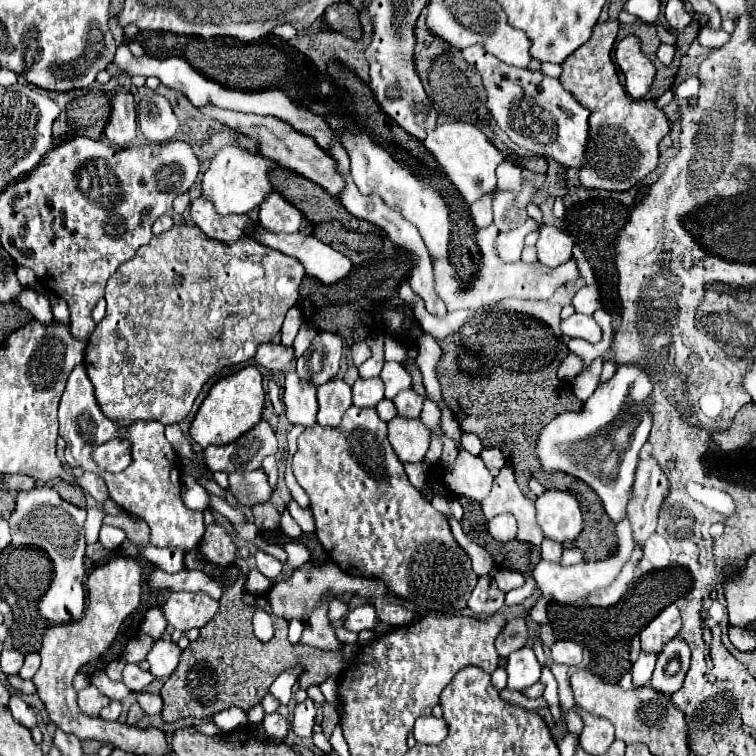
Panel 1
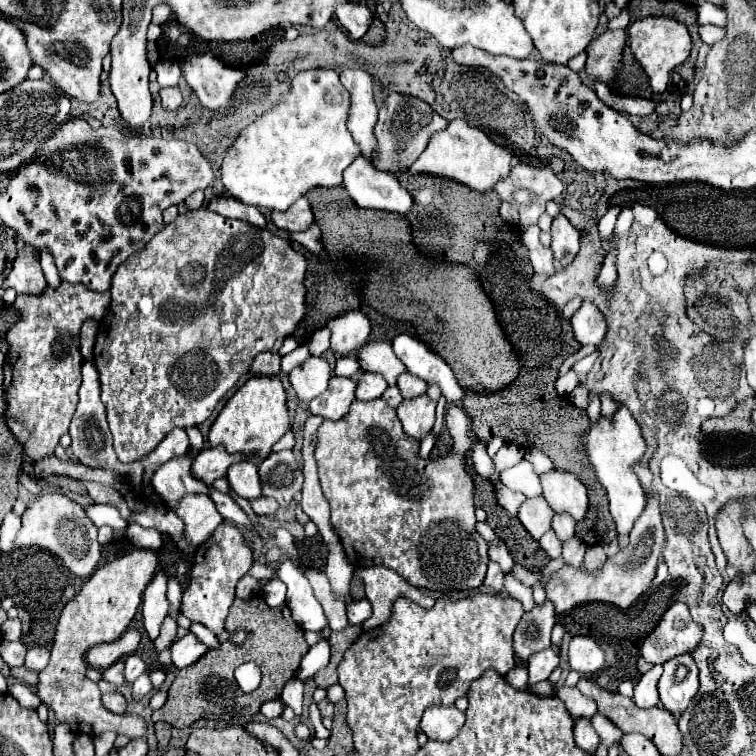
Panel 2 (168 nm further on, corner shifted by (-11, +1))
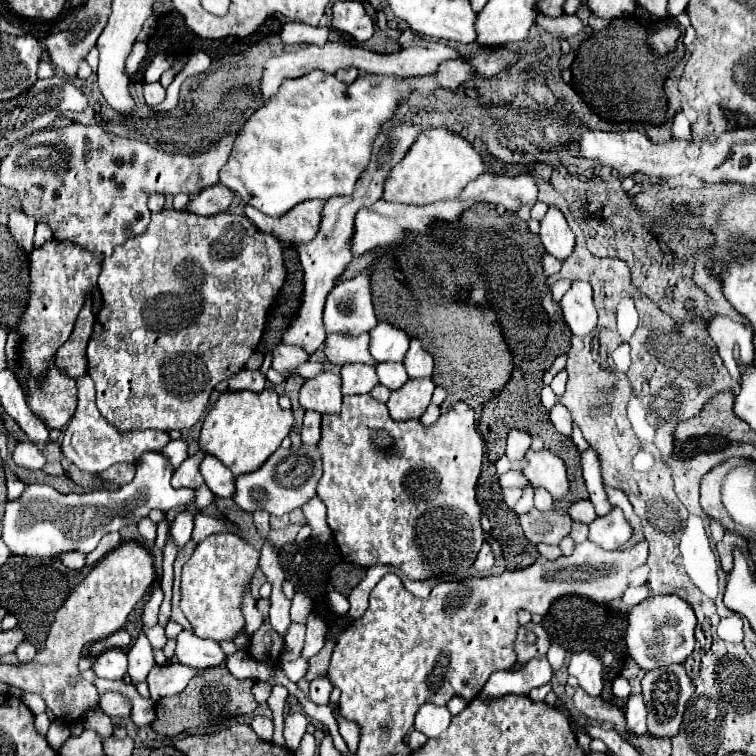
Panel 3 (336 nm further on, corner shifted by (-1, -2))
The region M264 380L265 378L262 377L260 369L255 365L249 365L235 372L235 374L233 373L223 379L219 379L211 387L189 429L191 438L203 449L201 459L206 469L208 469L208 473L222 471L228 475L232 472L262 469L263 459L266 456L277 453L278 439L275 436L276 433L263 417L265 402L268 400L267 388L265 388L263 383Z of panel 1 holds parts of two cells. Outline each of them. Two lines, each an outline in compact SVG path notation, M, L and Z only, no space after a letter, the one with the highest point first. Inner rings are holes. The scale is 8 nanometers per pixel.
M255 365L246 366L235 374L219 379L211 387L191 423L189 433L194 442L201 449L211 445L231 444L261 423L264 420L265 402L268 400L264 380L262 372Z
M266 419L254 426L249 432L241 436L237 441L225 445L211 445L203 449L203 463L208 473L222 471L228 474L232 472L243 472L262 469L263 459L277 453L278 439L275 431Z

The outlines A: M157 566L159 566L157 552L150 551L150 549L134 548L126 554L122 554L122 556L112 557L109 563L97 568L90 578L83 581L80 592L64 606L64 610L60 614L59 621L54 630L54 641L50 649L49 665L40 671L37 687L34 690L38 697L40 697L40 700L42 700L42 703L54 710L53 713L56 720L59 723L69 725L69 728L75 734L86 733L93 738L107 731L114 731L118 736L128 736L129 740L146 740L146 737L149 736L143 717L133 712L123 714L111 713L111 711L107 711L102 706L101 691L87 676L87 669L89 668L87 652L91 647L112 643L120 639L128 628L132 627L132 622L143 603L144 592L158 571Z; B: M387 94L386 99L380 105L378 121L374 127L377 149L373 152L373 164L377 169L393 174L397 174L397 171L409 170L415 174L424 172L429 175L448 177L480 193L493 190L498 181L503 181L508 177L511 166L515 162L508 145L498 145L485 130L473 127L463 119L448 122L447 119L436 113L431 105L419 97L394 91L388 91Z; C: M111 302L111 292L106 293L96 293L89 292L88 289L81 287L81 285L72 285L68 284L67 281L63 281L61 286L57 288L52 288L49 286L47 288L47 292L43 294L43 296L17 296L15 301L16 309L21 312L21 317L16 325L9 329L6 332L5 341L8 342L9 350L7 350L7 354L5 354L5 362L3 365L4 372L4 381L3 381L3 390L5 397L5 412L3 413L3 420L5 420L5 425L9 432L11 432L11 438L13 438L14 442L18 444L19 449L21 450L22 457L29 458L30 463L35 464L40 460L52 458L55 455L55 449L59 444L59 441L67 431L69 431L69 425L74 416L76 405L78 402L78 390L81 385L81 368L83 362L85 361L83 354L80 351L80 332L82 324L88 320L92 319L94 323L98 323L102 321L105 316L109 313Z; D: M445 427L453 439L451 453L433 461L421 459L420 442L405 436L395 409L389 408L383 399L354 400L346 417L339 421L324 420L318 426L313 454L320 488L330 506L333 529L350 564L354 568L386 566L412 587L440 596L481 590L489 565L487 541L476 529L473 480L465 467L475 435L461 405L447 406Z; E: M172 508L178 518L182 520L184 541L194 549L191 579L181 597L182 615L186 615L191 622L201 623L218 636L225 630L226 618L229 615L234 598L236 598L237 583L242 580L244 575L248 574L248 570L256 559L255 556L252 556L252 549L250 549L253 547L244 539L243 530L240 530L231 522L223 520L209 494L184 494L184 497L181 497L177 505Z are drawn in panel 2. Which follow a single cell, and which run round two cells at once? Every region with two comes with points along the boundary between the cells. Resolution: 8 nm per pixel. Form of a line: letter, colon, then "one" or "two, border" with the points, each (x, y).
A: one
B: two, border (449, 122), (446, 128), (437, 131), (429, 139), (427, 145), (409, 169)
C: one
D: one
E: two, border (223, 520), (210, 536), (194, 549)

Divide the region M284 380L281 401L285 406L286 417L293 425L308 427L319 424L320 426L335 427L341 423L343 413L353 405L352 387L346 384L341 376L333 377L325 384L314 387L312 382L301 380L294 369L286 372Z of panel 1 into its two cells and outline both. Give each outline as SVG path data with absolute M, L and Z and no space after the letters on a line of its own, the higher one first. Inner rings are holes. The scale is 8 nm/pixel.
M296 369L288 370L284 376L281 401L284 403L286 417L293 425L304 427L317 424L317 389L312 382L301 380Z
M341 376L333 377L317 389L317 424L335 427L341 423L343 413L352 407L352 387Z

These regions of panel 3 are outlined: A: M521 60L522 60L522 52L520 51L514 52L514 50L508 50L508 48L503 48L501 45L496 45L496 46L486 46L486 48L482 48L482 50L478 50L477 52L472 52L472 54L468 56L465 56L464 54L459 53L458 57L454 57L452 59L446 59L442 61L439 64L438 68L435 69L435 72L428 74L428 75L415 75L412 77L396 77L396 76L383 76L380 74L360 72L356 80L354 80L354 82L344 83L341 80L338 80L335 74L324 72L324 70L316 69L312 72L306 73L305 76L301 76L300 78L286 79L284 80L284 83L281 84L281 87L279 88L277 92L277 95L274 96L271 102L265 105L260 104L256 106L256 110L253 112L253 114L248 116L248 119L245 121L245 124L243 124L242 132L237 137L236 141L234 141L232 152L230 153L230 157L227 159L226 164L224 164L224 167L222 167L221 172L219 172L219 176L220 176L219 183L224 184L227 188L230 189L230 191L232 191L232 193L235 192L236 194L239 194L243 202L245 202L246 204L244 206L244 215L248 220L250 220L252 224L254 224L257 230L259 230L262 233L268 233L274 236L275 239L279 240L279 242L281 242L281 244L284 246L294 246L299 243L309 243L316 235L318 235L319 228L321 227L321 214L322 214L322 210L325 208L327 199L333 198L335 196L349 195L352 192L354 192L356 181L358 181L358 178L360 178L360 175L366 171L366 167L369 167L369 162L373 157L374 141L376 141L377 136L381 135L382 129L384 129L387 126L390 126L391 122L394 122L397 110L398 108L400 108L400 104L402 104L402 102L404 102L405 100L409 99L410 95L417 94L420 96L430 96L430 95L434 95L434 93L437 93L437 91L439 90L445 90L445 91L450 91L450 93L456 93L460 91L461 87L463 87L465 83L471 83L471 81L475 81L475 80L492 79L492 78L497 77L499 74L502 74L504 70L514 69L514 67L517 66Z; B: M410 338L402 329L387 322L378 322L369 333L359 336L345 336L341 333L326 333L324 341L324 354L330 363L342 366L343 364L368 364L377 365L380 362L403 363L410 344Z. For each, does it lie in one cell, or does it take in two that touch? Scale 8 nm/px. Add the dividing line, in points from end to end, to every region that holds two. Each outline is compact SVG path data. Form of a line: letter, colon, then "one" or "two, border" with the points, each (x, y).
A: two, border (326, 199), (305, 199), (279, 216), (268, 215), (249, 203), (246, 204)
B: two, border (369, 333), (367, 348), (376, 363)

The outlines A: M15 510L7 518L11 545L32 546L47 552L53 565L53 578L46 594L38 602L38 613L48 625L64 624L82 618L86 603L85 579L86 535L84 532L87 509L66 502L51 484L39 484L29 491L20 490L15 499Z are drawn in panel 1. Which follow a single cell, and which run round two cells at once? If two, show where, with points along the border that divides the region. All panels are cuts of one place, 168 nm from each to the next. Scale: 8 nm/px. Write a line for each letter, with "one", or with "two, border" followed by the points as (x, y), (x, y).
A: one

